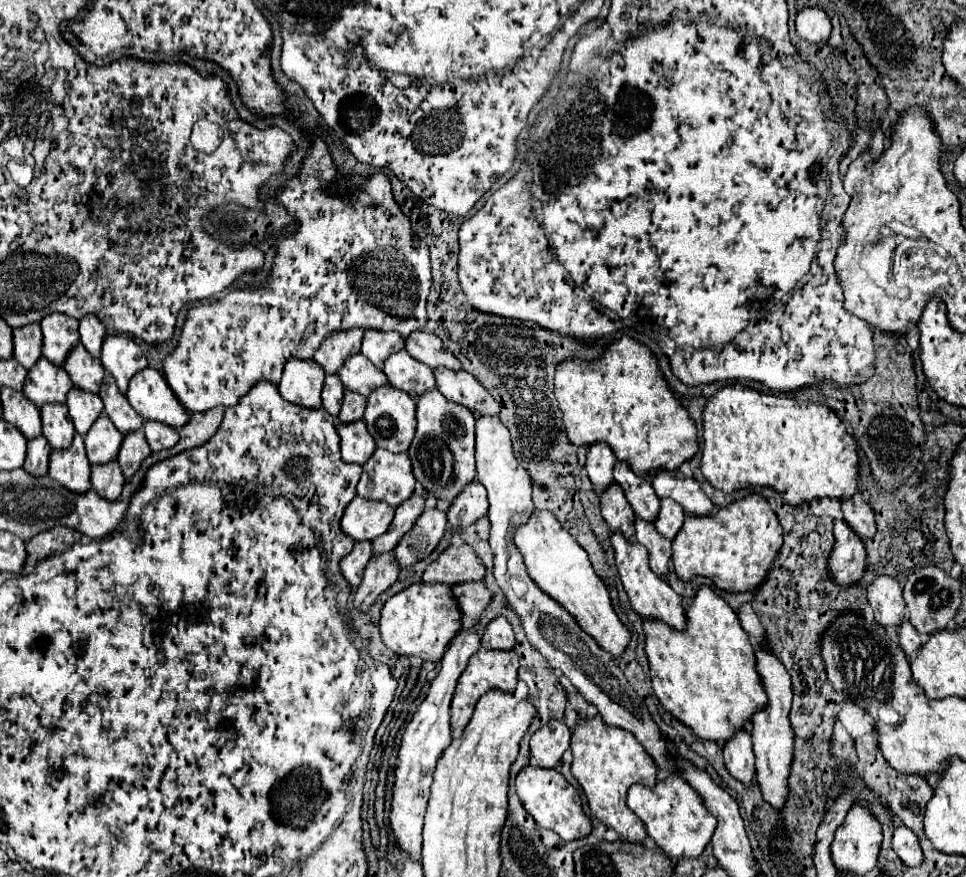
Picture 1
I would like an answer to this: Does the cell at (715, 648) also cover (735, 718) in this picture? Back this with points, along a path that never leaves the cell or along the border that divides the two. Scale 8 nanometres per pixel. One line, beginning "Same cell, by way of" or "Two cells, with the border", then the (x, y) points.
Same cell, by way of (733, 683)

